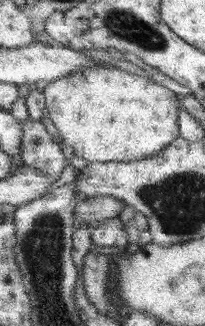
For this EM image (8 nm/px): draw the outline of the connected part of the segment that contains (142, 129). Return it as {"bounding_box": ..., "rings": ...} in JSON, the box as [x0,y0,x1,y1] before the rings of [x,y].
{"bounding_box":[44,65,182,163],"rings":[[[113,65],[71,73],[44,89],[47,111],[69,152],[90,163],[138,161],[165,151],[182,136],[181,96]]]}

